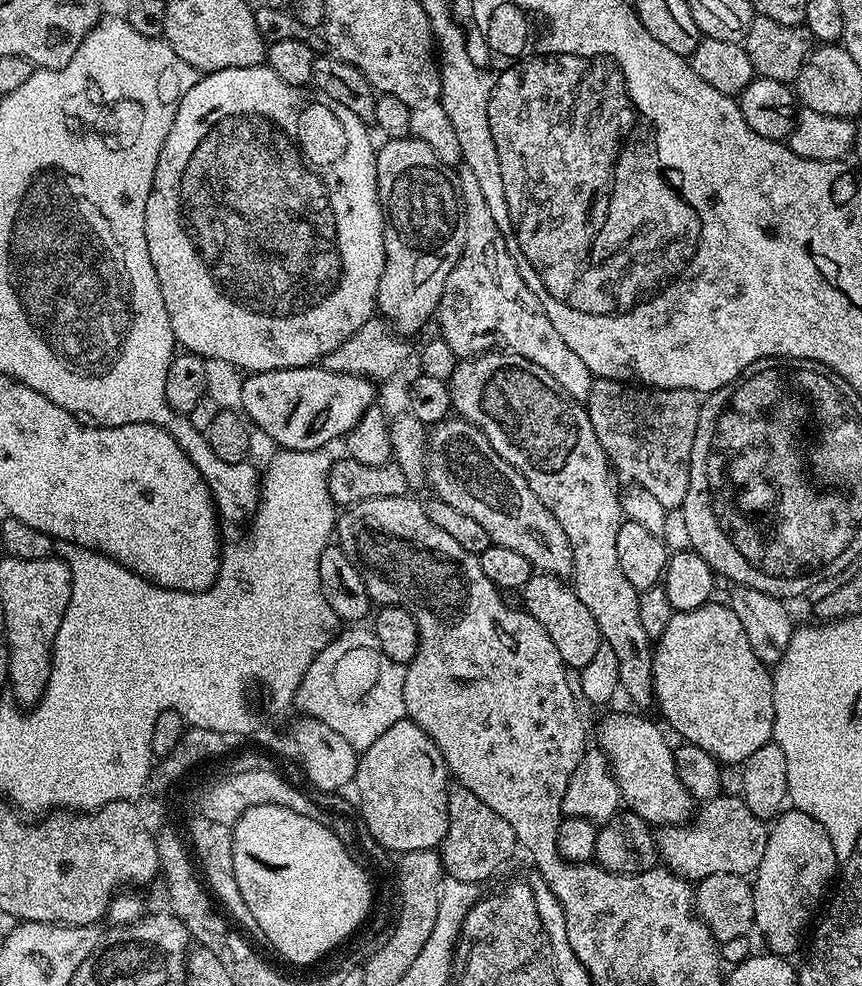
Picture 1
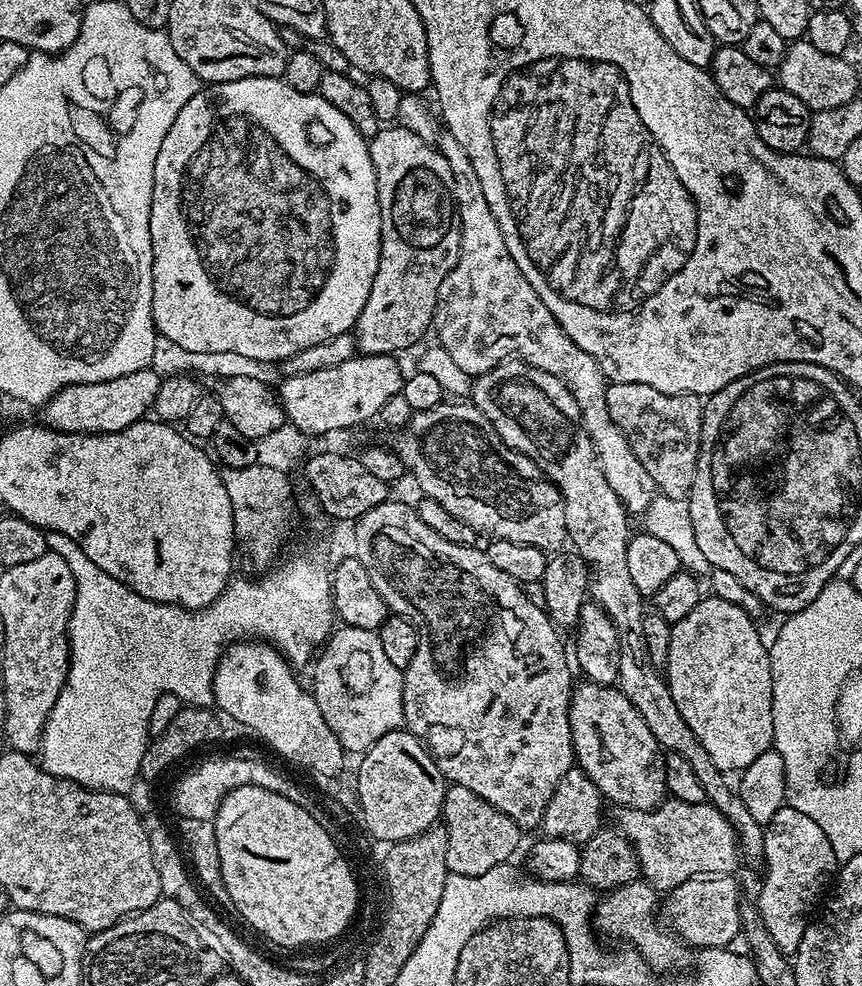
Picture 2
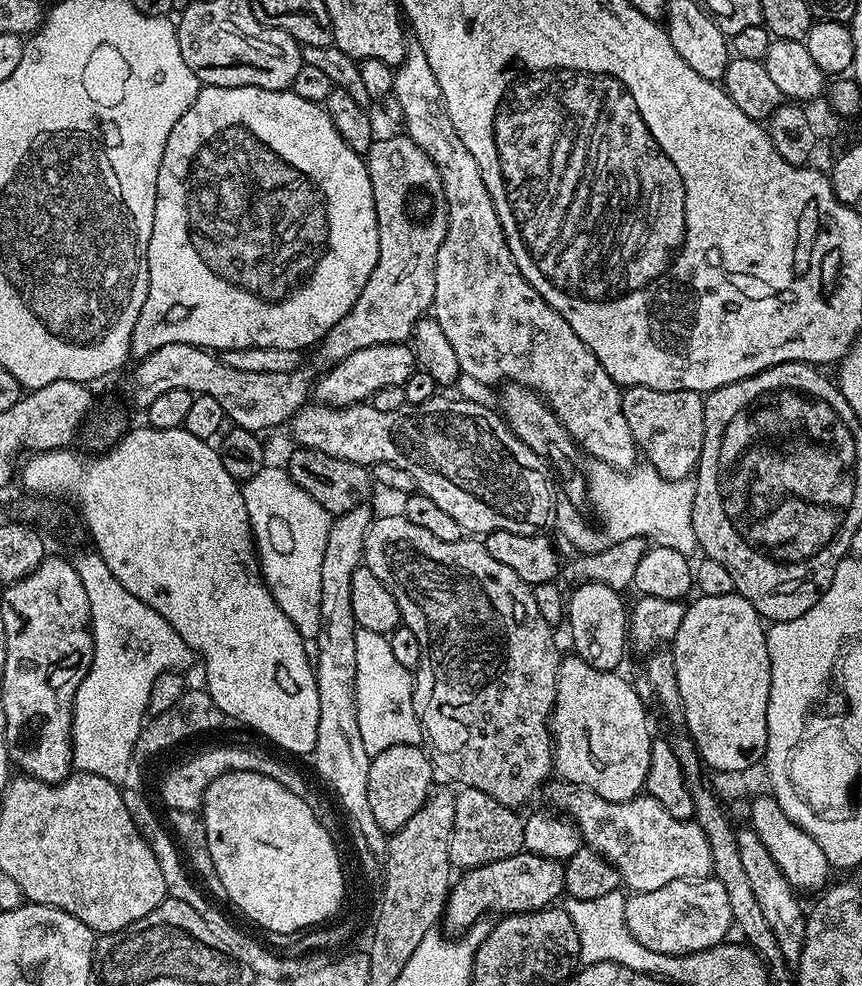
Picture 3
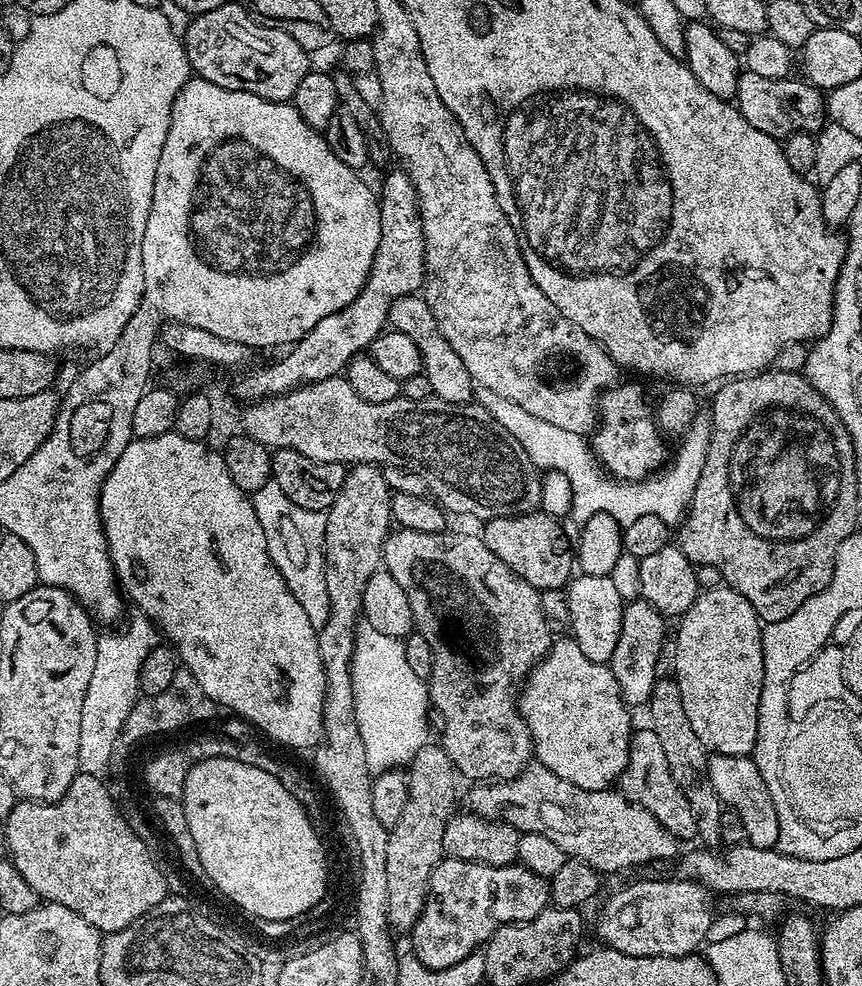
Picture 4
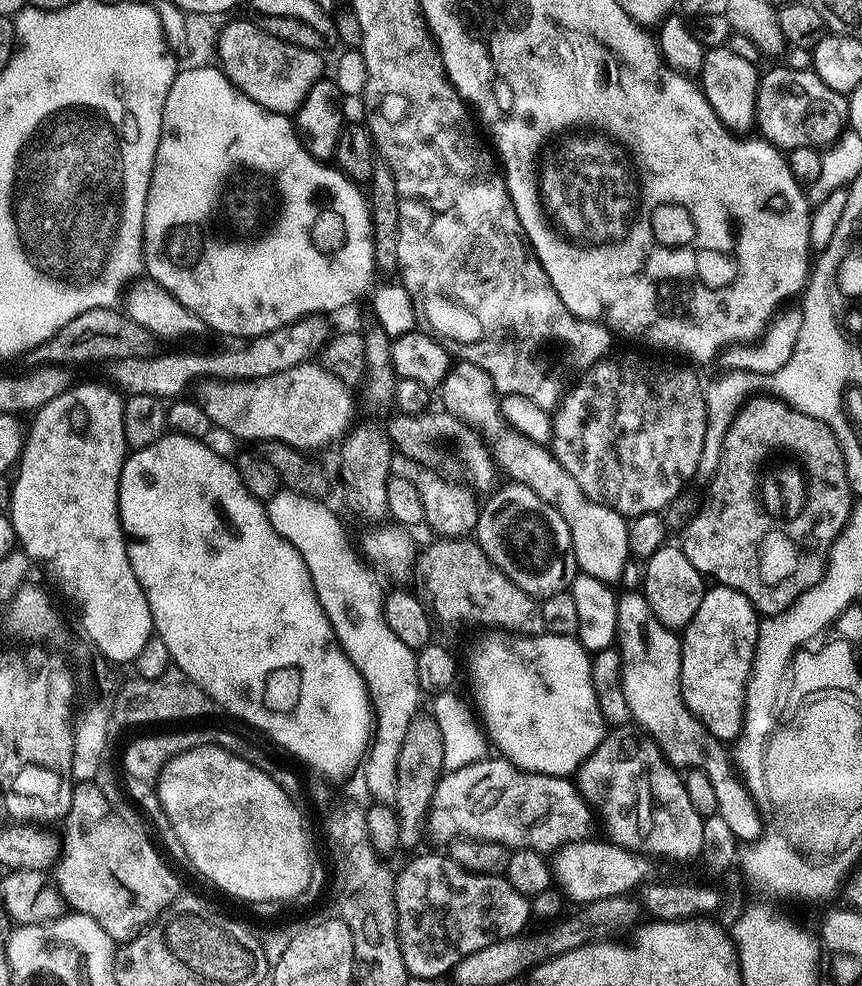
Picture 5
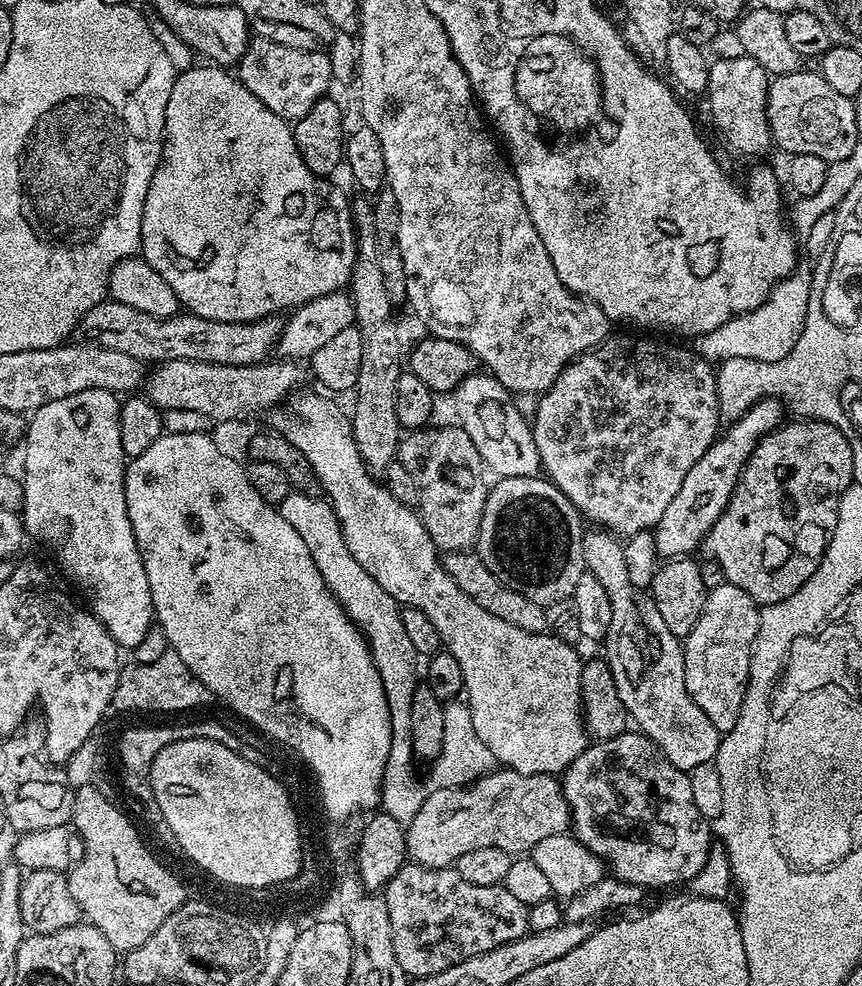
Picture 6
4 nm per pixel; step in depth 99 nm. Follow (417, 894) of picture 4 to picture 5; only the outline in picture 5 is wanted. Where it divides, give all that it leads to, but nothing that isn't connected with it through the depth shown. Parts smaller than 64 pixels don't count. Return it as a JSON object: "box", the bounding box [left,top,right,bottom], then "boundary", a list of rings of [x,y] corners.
{"box":[394,714,446,848],"boundary":[[[418,714],[410,722],[402,738],[402,750],[396,767],[396,799],[394,807],[400,820],[400,848],[412,848],[426,836],[426,821],[432,811],[432,799],[440,777],[446,771],[444,739],[438,722],[431,715]]]}

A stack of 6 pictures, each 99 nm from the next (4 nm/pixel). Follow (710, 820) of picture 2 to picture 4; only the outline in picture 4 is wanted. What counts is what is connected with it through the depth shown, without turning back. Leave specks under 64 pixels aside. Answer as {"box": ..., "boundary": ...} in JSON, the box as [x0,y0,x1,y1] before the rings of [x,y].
{"box":[467,762,677,874],"boundary":[[[538,762],[529,763],[524,771],[507,780],[480,782],[473,788],[476,789],[468,796],[467,807],[477,816],[485,816],[488,820],[505,820],[522,834],[542,834],[542,838],[550,838],[550,842],[555,842],[565,857],[586,862],[601,874],[624,872],[627,868],[636,868],[639,864],[652,864],[655,860],[677,859],[676,837],[661,826],[658,818],[650,814],[650,810],[630,802],[616,790],[591,792],[575,788],[570,782],[566,782],[566,778],[558,778],[558,774],[546,770],[546,766]]]}

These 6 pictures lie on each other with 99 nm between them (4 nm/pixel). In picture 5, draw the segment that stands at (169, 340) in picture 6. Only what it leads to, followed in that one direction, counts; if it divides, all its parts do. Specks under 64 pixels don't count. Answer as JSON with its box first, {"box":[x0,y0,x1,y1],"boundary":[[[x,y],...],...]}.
{"box":[22,308,150,366],"boundary":[[[95,308],[78,314],[66,322],[49,340],[30,352],[23,353],[22,360],[32,364],[28,366],[65,366],[64,364],[100,364],[103,360],[115,362],[127,356],[149,355],[150,337],[138,322],[116,308]]]}

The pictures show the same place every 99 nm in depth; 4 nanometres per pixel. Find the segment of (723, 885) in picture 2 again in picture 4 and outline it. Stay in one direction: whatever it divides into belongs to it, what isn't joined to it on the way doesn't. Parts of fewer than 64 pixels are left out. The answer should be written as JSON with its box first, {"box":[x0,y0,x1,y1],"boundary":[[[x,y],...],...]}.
{"box":[596,880,711,956],"boundary":[[[636,880],[618,889],[601,906],[596,916],[597,941],[631,956],[693,955],[699,949],[696,947],[709,939],[711,899],[708,889],[694,880]]]}

